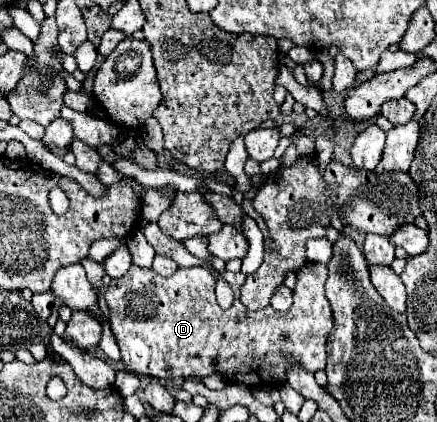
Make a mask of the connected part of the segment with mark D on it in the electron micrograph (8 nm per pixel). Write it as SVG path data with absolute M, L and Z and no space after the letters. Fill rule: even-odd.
M306 263L298 271L294 303L290 311L280 313L272 307L262 311L248 311L238 301L238 289L242 281L246 281L244 273L220 273L228 281L234 291L234 303L230 309L220 309L214 295L214 273L208 267L180 267L172 277L162 277L154 269L130 269L124 277L112 279L110 287L104 293L104 299L110 307L110 327L116 335L118 347L122 351L122 361L128 371L136 375L148 375L156 379L188 379L188 377L206 377L214 373L214 359L218 361L218 371L224 379L232 383L244 383L248 387L272 385L278 379L284 381L284 355L290 353L298 357L310 371L318 371L326 367L326 337L332 331L332 309L324 295L326 283L326 265L322 263Z

